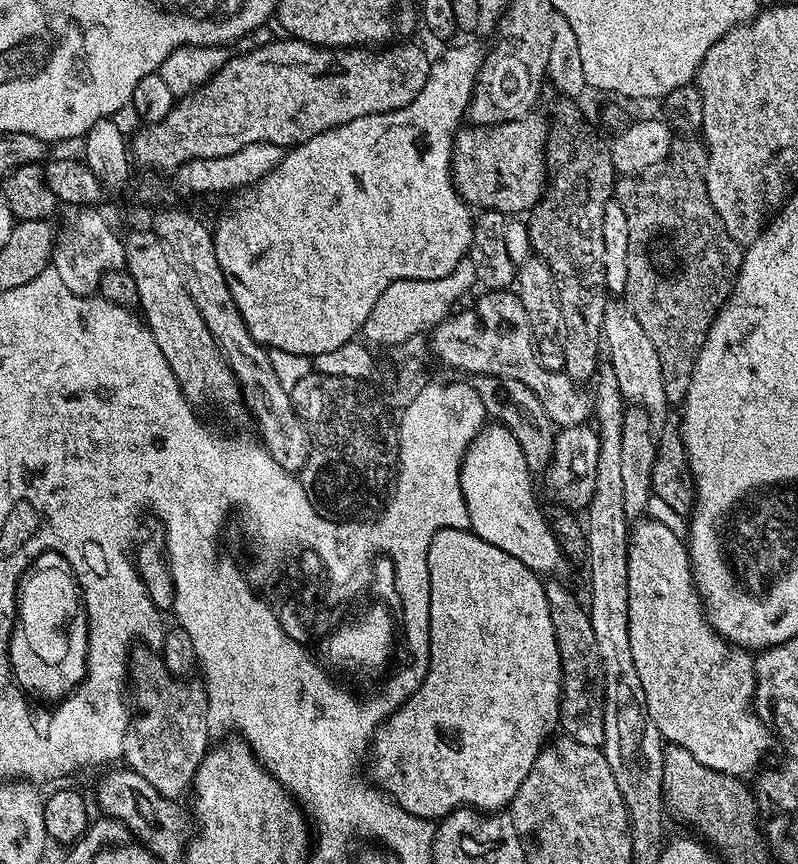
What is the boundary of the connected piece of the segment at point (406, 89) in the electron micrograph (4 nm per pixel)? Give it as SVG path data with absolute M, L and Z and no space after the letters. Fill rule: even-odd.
M272 40L253 52L229 55L224 65L201 88L177 99L176 105L162 122L144 124L141 132L130 140L130 156L142 167L156 174L183 169L192 160L209 160L234 154L251 144L273 144L285 150L314 138L334 126L366 118L366 114L382 114L398 110L426 86L432 60L412 42L396 42L373 50L368 46L355 48L318 48L301 40Z

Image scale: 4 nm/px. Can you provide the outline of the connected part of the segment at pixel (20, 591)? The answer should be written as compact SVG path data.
M43 552L38 558L31 561L27 570L20 576L19 586L16 591L16 609L18 610L18 616L14 616L12 619L12 632L9 636L8 642L8 662L9 668L12 671L12 684L26 684L26 686L34 686L38 690L42 690L42 700L48 702L50 708L58 708L62 706L62 702L66 702L70 698L70 686L76 684L76 688L84 688L86 684L86 662L82 662L84 658L84 636L86 630L86 619L78 612L78 606L82 603L82 596L79 591L79 584L76 582L76 576L72 572L72 567L66 562L64 558L57 552Z

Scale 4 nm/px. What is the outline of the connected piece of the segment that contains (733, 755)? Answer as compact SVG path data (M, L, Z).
M651 518L637 519L628 534L626 582L630 651L634 653L634 667L642 681L646 710L654 726L658 726L668 744L690 750L702 766L710 766L710 770L718 770L727 776L751 777L761 767L759 764L763 762L773 736L769 725L765 721L764 725L752 713L752 704L756 700L756 661L749 649L729 644L708 623L704 602L692 577L687 543L674 534L670 526L662 526L662 522Z

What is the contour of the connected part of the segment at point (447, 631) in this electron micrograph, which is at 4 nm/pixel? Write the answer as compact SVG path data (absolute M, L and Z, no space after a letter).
M443 528L438 530L438 534L434 534L434 538L428 547L428 567L426 569L426 582L430 586L430 602L434 606L440 604L460 604L460 608L440 608L437 607L432 613L432 628L430 629L430 654L428 655L428 673L422 682L422 686L418 686L418 690L414 690L414 694L397 712L391 712L384 723L376 729L375 736L372 737L370 745L370 764L372 760L372 776L377 788L381 792L392 797L398 806L402 806L402 810L406 810L410 814L414 814L423 820L439 821L441 818L449 816L454 809L469 807L475 808L481 812L489 814L507 809L511 805L514 794L518 794L518 786L522 786L526 774L530 774L530 766L534 766L534 758L538 758L538 754L549 743L552 731L557 731L560 723L560 655L558 654L558 642L554 638L554 622L550 622L550 602L546 602L546 590L544 589L545 581L541 579L537 573L532 572L526 566L522 566L522 562L518 562L518 558L510 558L510 554L506 554L506 550L498 550L498 546L490 546L490 542L486 542L482 538L478 538L476 533L462 528Z

